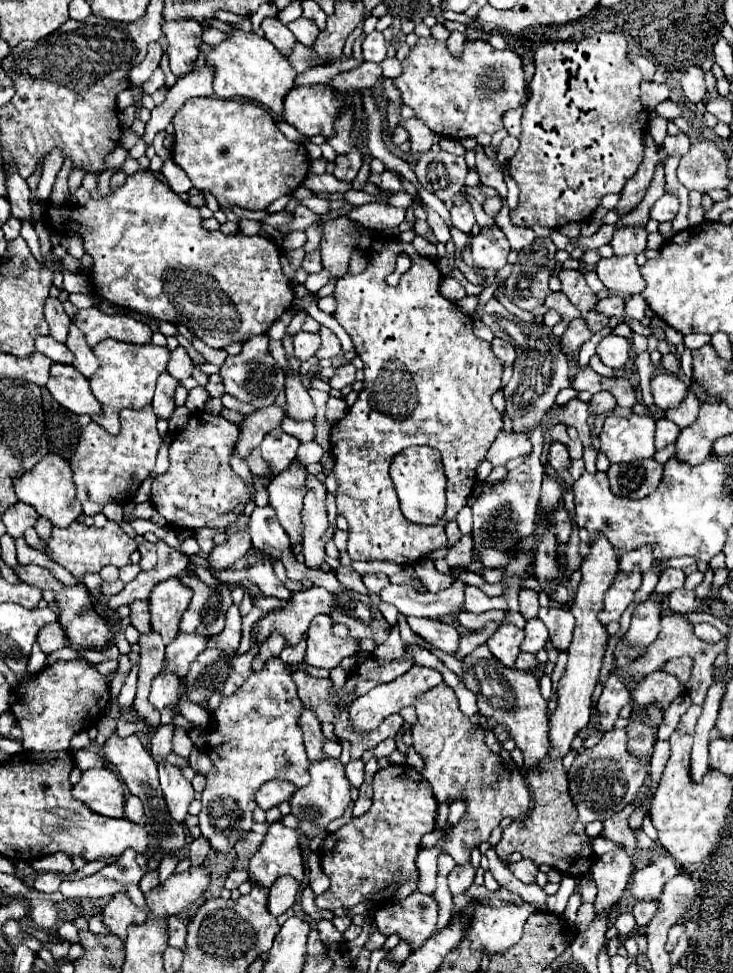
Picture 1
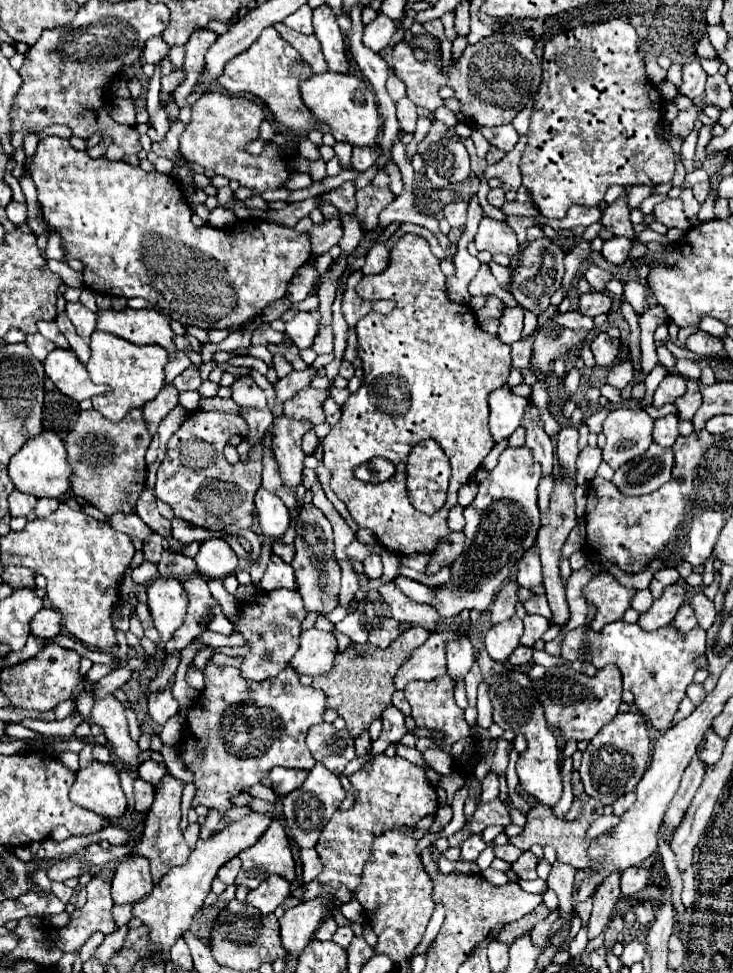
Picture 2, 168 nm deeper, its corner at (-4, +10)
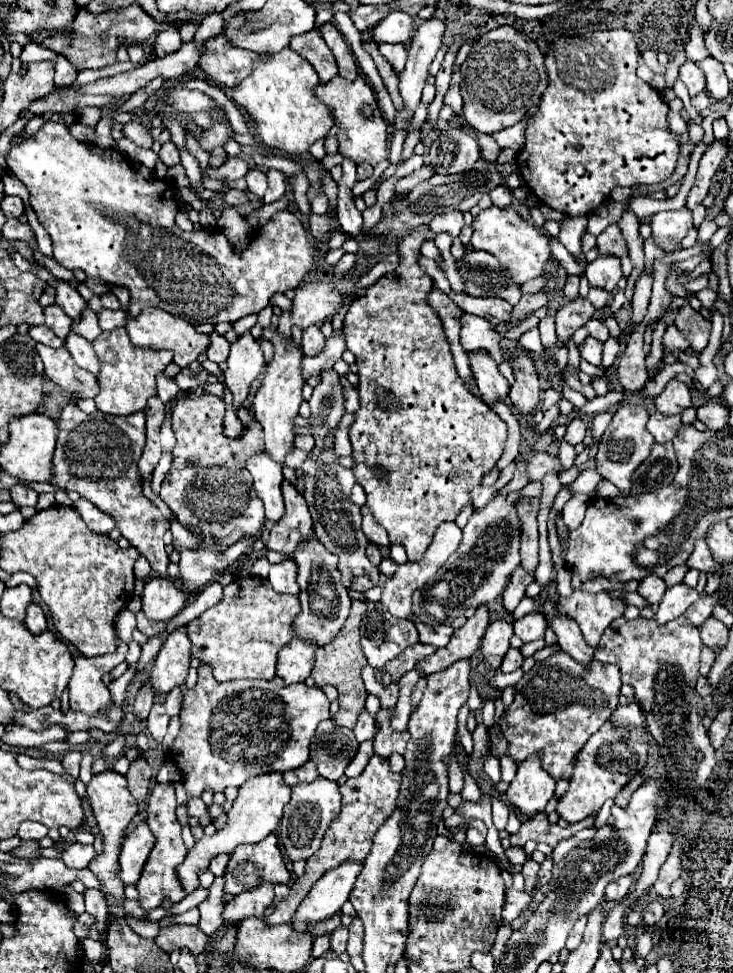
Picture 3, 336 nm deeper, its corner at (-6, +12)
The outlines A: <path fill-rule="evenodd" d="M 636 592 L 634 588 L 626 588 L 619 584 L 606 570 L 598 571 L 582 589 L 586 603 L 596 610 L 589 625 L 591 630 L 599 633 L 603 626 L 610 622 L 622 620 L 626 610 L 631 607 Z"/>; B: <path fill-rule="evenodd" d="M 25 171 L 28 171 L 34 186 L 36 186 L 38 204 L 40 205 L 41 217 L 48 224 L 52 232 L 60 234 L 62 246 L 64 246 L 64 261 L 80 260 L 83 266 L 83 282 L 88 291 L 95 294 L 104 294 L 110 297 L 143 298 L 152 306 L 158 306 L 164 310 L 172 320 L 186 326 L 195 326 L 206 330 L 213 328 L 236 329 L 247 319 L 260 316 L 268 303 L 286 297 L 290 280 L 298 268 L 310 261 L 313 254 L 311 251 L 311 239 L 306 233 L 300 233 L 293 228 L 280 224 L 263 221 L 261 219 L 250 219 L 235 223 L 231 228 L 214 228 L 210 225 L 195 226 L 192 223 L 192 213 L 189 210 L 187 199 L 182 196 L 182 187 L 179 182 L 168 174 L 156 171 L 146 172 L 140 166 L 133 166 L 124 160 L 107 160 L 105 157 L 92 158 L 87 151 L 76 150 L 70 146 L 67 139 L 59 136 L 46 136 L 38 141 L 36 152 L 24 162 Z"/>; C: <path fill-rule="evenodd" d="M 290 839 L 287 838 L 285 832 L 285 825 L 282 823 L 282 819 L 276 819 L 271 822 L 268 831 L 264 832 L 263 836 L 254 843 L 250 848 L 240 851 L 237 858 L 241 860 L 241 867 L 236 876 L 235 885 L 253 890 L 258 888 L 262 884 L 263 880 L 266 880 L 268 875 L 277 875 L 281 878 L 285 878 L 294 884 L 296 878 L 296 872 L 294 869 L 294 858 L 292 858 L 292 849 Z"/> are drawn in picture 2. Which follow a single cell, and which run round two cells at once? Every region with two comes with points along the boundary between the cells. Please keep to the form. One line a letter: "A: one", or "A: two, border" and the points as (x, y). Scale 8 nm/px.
A: one
B: one
C: one

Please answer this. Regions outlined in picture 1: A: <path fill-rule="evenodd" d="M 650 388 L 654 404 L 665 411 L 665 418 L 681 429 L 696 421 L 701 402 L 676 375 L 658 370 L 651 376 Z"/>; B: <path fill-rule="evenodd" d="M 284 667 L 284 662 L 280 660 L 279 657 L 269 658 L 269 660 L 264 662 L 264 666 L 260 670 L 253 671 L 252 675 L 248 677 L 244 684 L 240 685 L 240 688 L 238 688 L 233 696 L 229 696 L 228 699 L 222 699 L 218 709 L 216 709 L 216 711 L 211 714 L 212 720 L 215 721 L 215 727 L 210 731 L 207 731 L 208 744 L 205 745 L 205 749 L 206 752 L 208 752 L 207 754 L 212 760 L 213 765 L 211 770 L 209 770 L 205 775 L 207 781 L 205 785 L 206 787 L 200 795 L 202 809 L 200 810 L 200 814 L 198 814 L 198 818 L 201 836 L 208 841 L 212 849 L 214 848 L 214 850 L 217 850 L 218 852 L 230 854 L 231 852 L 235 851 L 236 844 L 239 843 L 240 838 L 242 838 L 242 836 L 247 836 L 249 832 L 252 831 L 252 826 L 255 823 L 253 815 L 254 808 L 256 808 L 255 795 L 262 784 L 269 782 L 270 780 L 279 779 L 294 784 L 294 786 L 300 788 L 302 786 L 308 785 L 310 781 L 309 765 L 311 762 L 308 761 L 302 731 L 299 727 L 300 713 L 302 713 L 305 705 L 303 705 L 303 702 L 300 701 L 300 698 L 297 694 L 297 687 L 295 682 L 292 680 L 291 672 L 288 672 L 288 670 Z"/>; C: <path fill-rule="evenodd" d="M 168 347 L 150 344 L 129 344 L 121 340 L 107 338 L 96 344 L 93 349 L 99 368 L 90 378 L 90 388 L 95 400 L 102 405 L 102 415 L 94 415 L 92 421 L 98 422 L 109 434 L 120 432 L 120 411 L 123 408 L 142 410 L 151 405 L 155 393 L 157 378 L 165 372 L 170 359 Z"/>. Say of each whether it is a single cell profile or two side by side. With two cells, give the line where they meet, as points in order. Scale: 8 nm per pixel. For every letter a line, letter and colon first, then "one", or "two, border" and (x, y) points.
A: two, border (689, 389), (678, 407), (665, 411)
B: one
C: one

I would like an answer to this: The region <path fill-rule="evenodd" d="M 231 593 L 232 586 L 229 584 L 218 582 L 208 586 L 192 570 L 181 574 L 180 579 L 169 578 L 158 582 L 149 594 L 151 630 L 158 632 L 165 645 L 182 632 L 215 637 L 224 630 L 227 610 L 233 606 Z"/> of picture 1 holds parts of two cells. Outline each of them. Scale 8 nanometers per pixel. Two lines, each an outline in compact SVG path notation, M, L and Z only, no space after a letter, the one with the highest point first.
M192 570L181 574L179 580L193 593L192 601L180 621L180 633L213 637L222 633L227 610L233 606L232 586L222 582L208 586Z
M179 578L158 582L150 591L151 630L158 632L165 645L180 633L180 621L192 596L191 588L180 583Z

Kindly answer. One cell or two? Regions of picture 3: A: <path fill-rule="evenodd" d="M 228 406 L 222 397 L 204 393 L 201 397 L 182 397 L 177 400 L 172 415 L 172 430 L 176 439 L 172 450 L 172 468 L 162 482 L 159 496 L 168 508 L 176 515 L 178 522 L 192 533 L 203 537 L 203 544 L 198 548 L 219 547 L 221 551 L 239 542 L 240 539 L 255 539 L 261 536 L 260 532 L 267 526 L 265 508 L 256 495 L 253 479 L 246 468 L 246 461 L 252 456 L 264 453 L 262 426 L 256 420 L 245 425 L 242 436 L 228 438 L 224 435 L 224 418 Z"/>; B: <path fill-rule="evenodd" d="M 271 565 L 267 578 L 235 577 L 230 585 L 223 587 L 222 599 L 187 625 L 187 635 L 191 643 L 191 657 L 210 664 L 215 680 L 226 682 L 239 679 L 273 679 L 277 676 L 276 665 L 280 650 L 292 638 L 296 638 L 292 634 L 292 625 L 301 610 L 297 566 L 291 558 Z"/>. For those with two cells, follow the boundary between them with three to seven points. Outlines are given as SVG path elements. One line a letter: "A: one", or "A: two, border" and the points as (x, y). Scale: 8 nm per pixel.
A: one
B: two, border (267, 578), (270, 586), (279, 593), (298, 595)

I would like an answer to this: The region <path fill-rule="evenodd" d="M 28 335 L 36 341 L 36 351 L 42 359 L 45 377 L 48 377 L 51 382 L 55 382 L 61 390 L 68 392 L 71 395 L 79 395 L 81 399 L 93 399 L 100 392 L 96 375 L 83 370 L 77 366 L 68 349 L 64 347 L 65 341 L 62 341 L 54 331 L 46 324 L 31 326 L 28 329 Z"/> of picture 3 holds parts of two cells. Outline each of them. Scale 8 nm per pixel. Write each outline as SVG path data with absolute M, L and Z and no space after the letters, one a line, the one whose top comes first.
M45 323L38 326L31 326L27 333L36 343L42 343L45 346L58 348L65 344L65 341L58 338L58 336L54 334L54 331L48 328Z
M37 343L36 351L42 359L45 377L48 377L51 382L55 382L61 390L68 392L71 395L79 395L81 399L93 399L100 392L96 375L83 370L77 366L68 349L62 345L58 348L45 346L42 343Z

